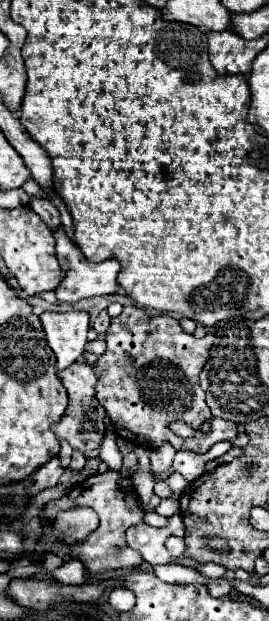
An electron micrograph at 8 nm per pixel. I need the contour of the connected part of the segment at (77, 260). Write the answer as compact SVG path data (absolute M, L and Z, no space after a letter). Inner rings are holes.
M61 225L59 229L53 231L53 237L57 241L57 259L59 259L59 267L65 273L63 281L59 283L59 287L55 289L55 295L59 301L67 301L67 303L75 303L79 299L87 299L87 297L97 297L97 295L107 295L107 293L115 293L117 291L117 273L119 273L119 263L115 259L107 259L103 263L91 263L81 251L79 247L67 237L65 227Z

